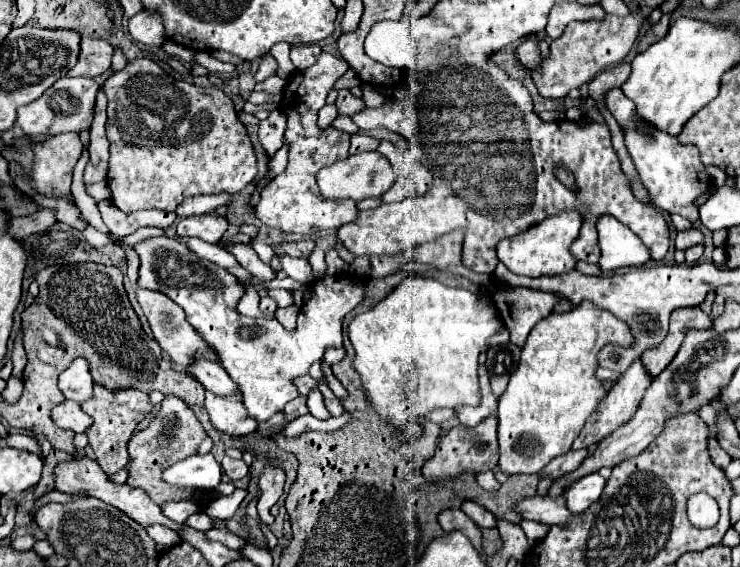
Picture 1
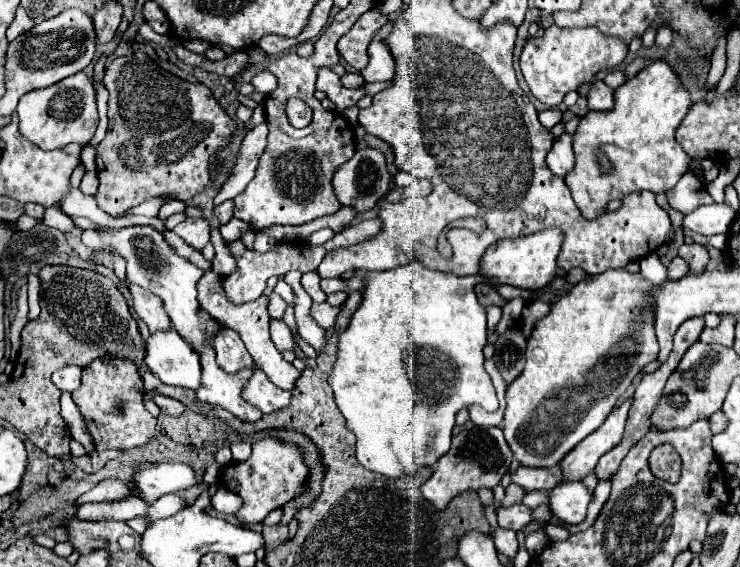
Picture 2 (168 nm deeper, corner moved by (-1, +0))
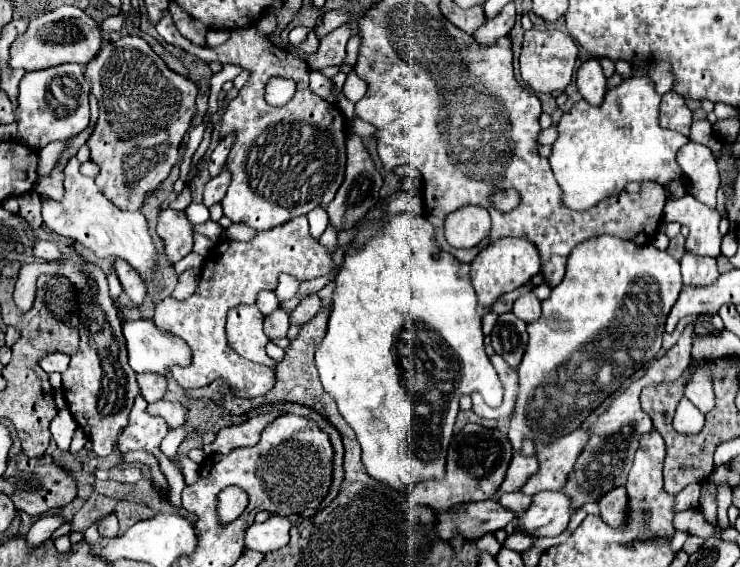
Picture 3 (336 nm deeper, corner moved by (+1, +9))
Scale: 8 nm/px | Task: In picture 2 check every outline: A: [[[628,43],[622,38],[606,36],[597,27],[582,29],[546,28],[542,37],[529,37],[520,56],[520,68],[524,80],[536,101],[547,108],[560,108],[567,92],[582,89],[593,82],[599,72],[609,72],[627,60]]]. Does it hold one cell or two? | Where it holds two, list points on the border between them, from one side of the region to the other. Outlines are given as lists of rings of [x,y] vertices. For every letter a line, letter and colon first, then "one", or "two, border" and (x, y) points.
A: one

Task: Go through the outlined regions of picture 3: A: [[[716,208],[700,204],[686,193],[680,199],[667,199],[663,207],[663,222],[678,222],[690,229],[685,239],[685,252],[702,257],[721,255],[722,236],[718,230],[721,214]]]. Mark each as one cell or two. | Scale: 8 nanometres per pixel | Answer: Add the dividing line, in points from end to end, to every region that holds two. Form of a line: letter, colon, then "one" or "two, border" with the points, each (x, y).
A: one

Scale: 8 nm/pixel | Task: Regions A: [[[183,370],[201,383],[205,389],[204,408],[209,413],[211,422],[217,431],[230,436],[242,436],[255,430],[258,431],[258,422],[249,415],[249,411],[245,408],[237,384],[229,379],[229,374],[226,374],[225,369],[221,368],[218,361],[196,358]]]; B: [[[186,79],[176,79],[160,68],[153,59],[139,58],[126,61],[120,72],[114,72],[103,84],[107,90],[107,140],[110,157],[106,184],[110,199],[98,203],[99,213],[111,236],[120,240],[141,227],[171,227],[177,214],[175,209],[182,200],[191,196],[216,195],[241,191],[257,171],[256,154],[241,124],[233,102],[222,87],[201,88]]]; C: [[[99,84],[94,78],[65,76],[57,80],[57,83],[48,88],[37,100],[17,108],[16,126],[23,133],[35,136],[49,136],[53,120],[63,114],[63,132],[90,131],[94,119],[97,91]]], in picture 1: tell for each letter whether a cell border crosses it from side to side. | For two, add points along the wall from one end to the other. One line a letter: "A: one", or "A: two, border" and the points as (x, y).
A: two, border (206, 391), (208, 390), (217, 395), (238, 394), (240, 396)
B: two, border (110, 199), (115, 206), (127, 213), (148, 208), (173, 211)
C: one

